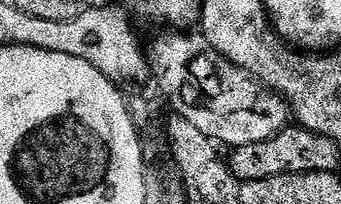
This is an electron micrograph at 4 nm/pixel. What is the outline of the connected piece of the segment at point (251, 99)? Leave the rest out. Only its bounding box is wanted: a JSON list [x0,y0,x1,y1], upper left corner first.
[146,29,289,149]

